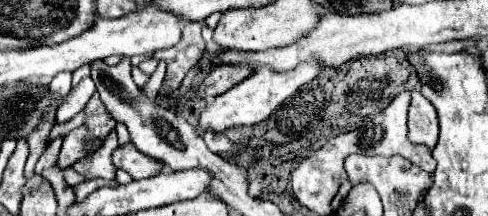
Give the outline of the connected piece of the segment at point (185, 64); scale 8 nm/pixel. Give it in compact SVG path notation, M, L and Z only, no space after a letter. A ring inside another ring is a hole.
M189 22L183 30L183 38L179 46L171 50L160 50L153 54L153 58L167 62L167 76L163 80L163 90L175 92L185 78L185 74L203 58L205 42L201 38L201 22Z

